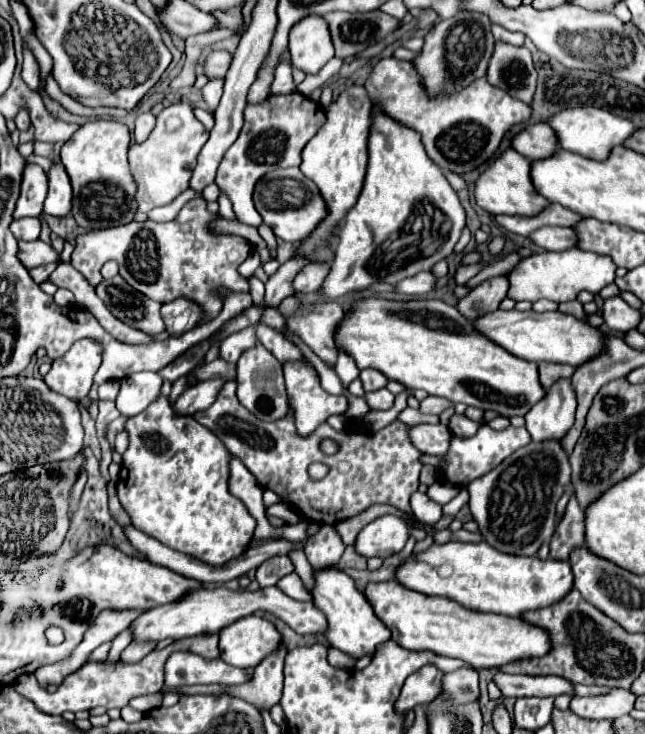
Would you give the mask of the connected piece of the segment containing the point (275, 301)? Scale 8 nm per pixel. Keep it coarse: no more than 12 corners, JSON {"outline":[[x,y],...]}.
{"outline":[[304,258],[284,262],[266,282],[266,306],[292,296],[292,278],[304,268]]}

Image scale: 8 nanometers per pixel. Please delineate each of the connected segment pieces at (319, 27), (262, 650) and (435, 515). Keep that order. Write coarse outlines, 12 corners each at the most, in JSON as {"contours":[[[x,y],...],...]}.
{"contours":[[[310,14],[290,30],[292,66],[316,74],[334,46],[328,22]],[[252,614],[220,630],[220,658],[256,668],[282,640]],[[414,492],[410,498],[414,516],[434,524],[442,508],[426,494]]]}

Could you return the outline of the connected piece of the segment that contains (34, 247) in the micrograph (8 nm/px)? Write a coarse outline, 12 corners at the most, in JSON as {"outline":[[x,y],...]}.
{"outline":[[42,240],[18,242],[18,260],[28,268],[58,262]]}

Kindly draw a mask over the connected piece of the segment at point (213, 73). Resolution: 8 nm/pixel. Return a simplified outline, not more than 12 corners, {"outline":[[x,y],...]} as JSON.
{"outline":[[212,52],[206,62],[206,76],[226,76],[228,52]]}

